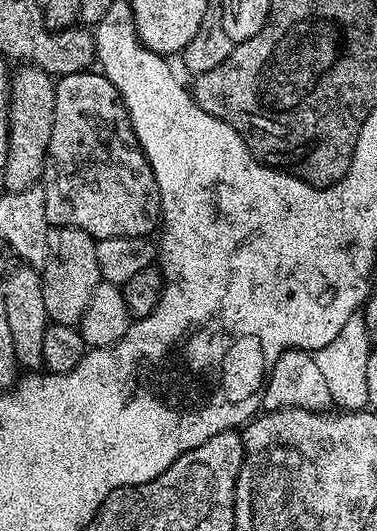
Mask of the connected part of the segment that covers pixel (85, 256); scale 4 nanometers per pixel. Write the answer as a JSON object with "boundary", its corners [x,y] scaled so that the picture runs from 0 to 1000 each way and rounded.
{"boundary":[[[188,422],[127,427],[125,484],[109,518],[119,584],[133,608],[199,614],[225,591],[225,576],[236,576],[236,561],[247,561],[247,546],[257,546],[257,539],[268,533],[252,456],[249,444],[236,443],[225,433],[196,429]]]}

